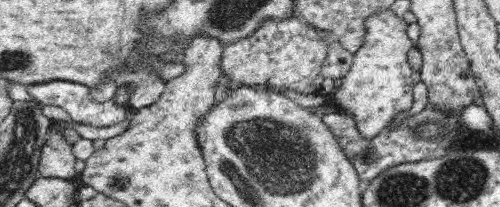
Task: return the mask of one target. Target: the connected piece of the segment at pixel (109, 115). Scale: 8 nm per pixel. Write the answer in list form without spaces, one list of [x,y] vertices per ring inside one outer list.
[[[65,79],[33,83],[26,86],[35,100],[43,105],[62,107],[73,121],[95,127],[110,127],[115,123],[127,124],[133,110],[118,107],[112,99],[106,103],[96,103],[89,98],[88,87]]]

